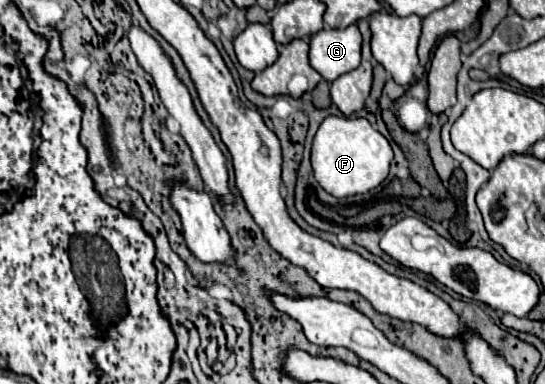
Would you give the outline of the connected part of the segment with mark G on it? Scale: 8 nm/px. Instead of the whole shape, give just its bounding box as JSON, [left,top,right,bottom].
[309,25,361,83]

